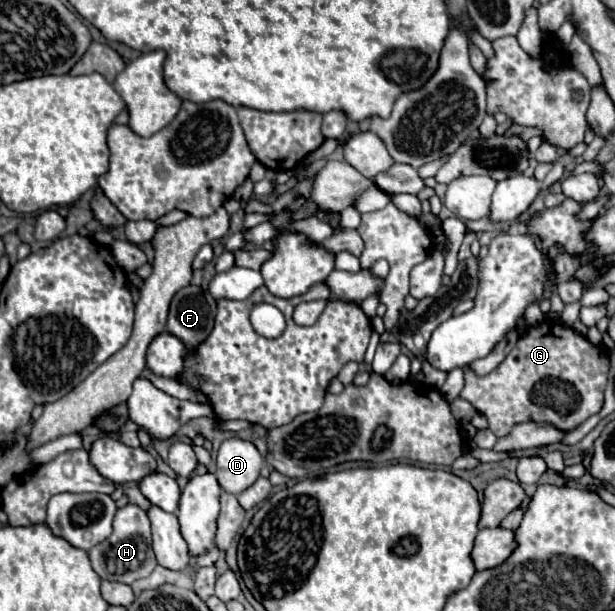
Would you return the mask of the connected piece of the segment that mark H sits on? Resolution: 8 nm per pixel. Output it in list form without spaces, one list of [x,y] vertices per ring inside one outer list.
[[[125,505],[117,509],[113,519],[113,533],[89,551],[89,559],[95,573],[107,581],[121,581],[131,585],[133,581],[147,577],[157,565],[151,549],[151,525],[147,513],[137,505]]]

